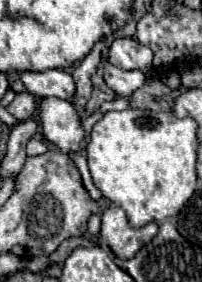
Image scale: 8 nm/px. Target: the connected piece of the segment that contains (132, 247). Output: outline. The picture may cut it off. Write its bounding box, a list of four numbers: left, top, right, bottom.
[102,206,158,258]

